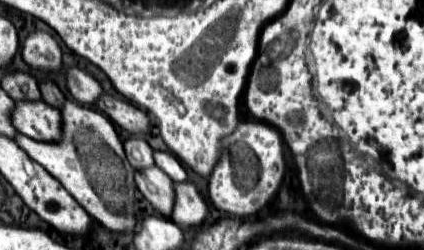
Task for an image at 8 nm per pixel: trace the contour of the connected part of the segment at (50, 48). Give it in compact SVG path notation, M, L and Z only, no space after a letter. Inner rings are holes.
M31 31L23 41L21 55L31 69L41 73L61 69L61 47L47 31Z

